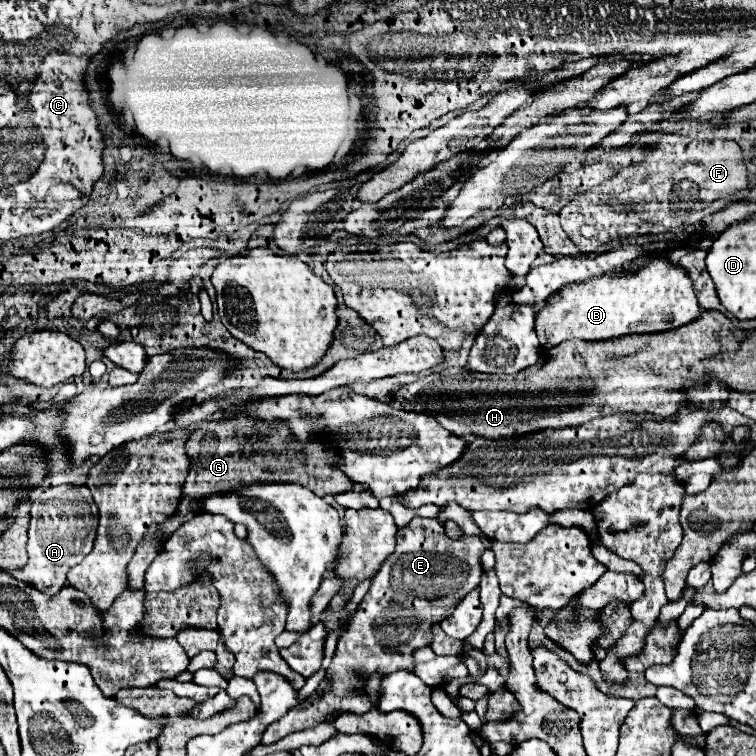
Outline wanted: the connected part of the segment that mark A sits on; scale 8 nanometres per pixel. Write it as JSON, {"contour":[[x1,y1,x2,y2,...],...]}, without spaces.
{"contour":[[96,518,82,528,28,528,28,562,14,570,8,572,10,576,38,588,44,592,48,598,54,598,60,588,66,586,66,574,72,566,76,566,90,550,96,538]]}

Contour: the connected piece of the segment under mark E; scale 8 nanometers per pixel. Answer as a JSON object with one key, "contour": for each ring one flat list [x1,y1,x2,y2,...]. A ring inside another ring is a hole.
{"contour":[[412,518,412,522,398,530,396,534,396,548,386,558,386,564,378,570,378,576,374,576,372,586,364,600,360,602,358,610,350,616,346,630,340,634,336,654,332,658,332,664,328,668,328,676,316,692,306,698,298,708,290,708,286,716,282,716,278,722,270,724,262,736,262,744,274,744,280,738,300,732,306,728,314,728,316,724,324,722,326,716,338,716,342,712,350,714,366,714,370,708,378,704,380,698,380,682,384,676,396,672,396,670,414,670,414,658,412,652,424,646,432,644,432,626,440,624,442,620,452,616,454,604,462,600,468,592,472,592,480,584,482,576,482,562,480,556,484,552,484,546,480,538,476,536,464,536,460,540,452,540,446,536,444,526,436,518]]}

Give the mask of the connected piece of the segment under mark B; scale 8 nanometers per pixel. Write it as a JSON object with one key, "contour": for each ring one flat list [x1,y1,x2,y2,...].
{"contour":[[654,258,636,274,608,272,594,280,566,284,548,298,548,306,536,318,542,348,554,348,566,340,612,340,628,334,666,332,698,320,700,306,686,270,666,258]]}

